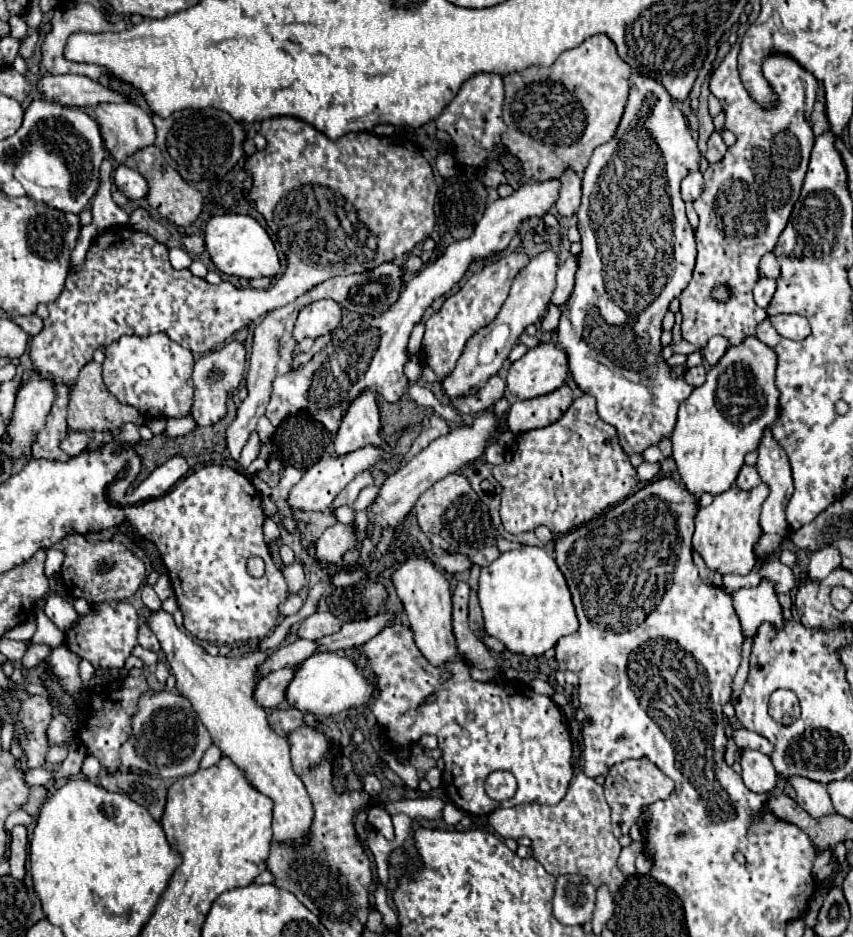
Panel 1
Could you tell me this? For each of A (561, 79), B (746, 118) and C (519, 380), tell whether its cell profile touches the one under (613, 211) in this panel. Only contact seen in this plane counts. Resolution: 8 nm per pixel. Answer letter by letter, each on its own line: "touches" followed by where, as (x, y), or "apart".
A: touches (615, 128)
B: touches (694, 265)
C: touches (566, 356)

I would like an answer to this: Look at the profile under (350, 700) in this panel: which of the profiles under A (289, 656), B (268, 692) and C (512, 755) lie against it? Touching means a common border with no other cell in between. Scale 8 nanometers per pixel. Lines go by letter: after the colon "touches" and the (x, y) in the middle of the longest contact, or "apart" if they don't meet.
A: touches (305, 658)
B: touches (289, 684)
C: touches (375, 694)

